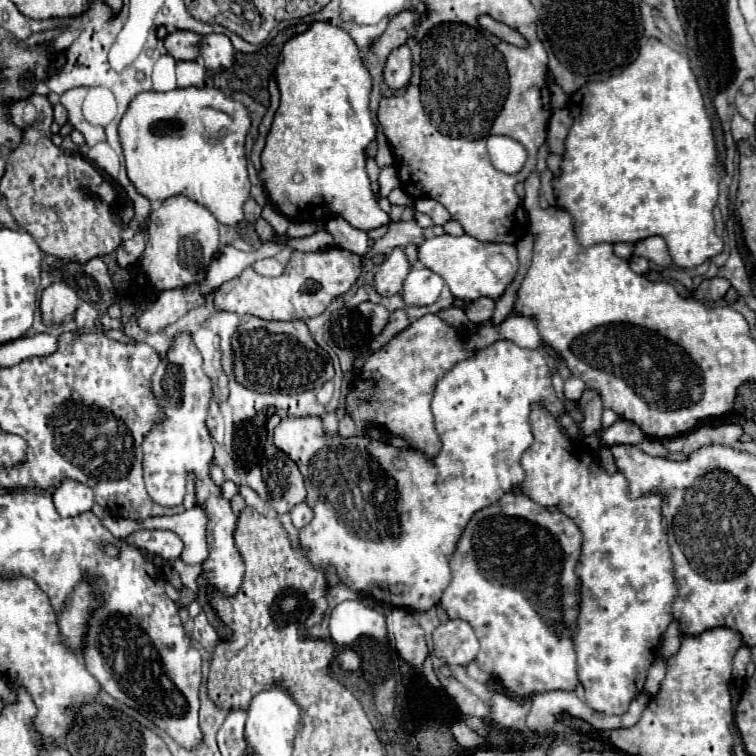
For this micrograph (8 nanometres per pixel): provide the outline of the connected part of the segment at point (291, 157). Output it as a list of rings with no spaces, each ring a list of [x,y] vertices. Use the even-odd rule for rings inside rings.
[[[312,23],[308,31],[292,37],[282,47],[276,65],[276,83],[280,89],[280,107],[274,115],[266,147],[262,151],[260,173],[270,203],[296,223],[328,221],[330,217],[340,215],[352,227],[362,231],[388,225],[390,217],[378,207],[366,173],[364,151],[366,145],[376,137],[376,127],[368,109],[372,79],[354,39],[330,23]]]

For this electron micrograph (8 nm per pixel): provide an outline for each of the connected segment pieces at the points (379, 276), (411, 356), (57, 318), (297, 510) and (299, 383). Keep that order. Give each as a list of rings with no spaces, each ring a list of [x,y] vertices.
[[[394,249],[374,275],[376,293],[382,297],[392,297],[400,293],[408,273],[410,273],[410,263],[404,255],[404,249]]]
[[[424,315],[380,351],[372,353],[360,369],[360,381],[346,395],[346,413],[354,419],[358,435],[366,435],[370,425],[386,427],[392,435],[410,443],[412,449],[434,459],[442,443],[434,429],[430,401],[438,379],[456,363],[476,355],[476,349],[468,349],[466,343],[468,335],[448,325],[440,315]]]
[[[56,281],[42,291],[40,309],[44,323],[62,323],[68,315],[74,315],[76,307],[78,307],[78,295],[64,281]]]
[[[302,501],[302,503],[298,503],[298,505],[290,511],[290,515],[292,515],[292,523],[294,523],[298,529],[302,529],[304,525],[308,525],[308,523],[312,521],[314,511],[312,511],[312,507],[308,505],[308,501]]]
[[[246,317],[242,325],[232,335],[232,349],[236,355],[234,361],[234,379],[258,393],[302,393],[308,389],[322,387],[326,381],[334,377],[332,361],[310,337],[304,321],[266,321],[258,317]]]

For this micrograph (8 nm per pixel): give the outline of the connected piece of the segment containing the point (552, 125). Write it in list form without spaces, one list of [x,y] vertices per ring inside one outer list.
[[[556,109],[548,123],[548,145],[552,153],[562,155],[566,151],[566,135],[572,127],[572,117],[568,109]]]

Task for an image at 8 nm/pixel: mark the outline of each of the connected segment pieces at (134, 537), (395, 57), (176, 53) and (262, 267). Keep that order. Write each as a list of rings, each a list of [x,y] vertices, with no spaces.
[[[138,529],[130,533],[124,541],[136,549],[146,549],[148,553],[160,555],[164,559],[176,559],[184,549],[182,539],[174,531],[162,529]]]
[[[400,45],[388,55],[388,61],[384,67],[384,83],[390,89],[400,89],[408,85],[410,75],[412,75],[412,55],[408,45]]]
[[[174,31],[166,35],[164,47],[176,61],[194,61],[198,57],[198,41],[200,35],[192,31]]]
[[[274,257],[272,259],[262,259],[262,261],[256,261],[254,265],[254,271],[260,273],[260,275],[266,275],[266,277],[278,277],[284,273],[284,265],[280,261],[276,261]]]

